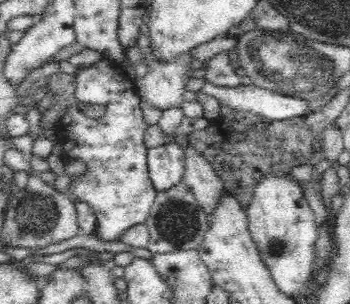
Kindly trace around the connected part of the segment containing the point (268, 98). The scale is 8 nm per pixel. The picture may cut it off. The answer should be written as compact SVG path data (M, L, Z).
M206 81L200 91L216 98L220 106L234 111L248 111L268 120L286 120L308 113L308 101L284 96L254 84L228 88Z

